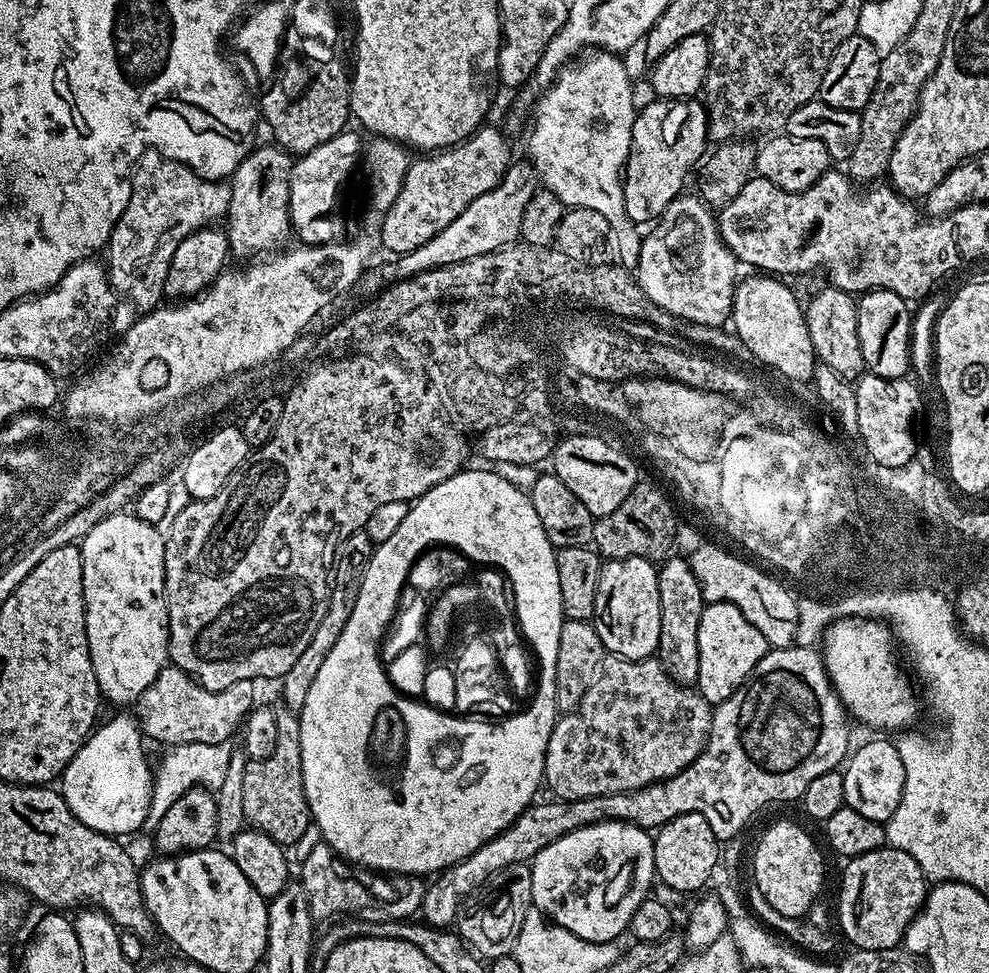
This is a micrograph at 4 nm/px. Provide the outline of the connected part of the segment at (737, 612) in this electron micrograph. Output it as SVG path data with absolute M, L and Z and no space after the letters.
M708 604L702 614L702 622L698 622L698 678L695 687L710 705L717 705L728 700L751 677L754 666L770 651L766 637L751 624L742 614L742 610L733 604Z

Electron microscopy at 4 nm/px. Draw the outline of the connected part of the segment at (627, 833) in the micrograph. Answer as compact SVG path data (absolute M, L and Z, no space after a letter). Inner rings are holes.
M603 820L600 824L579 828L550 842L550 846L541 850L530 864L534 907L544 913L553 924L578 934L578 938L586 938L599 944L615 941L615 936L629 931L634 910L638 910L640 903L649 899L653 891L657 874L652 841L653 837L636 824L624 824L620 820ZM611 888L616 888L616 896L608 896Z

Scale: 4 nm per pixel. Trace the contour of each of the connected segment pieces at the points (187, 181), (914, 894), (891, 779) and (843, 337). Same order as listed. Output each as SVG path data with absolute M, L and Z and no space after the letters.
M149 150L140 155L140 162L132 174L130 202L126 202L126 210L122 210L122 218L118 218L106 245L108 278L112 281L113 288L132 305L133 309L145 313L161 307L165 299L166 270L170 270L170 258L174 258L174 250L178 250L182 238L194 234L200 228L207 228L223 221L228 215L231 193L231 183L207 180L194 169L187 168L177 160L166 158L160 152Z
M885 846L878 850L870 850L870 854L851 857L844 868L844 881L840 884L840 916L838 912L838 928L844 931L844 936L850 945L857 949L886 950L895 948L903 941L904 931L912 925L912 920L924 907L928 899L930 881L924 875L922 866L906 854L906 850L898 850Z
M868 740L860 749L853 751L847 757L846 767L843 769L846 794L844 803L849 808L858 810L865 818L874 818L874 822L887 825L889 818L898 810L898 802L902 802L902 790L906 786L906 766L902 766L902 758L898 758L895 743L889 740Z
M824 286L804 308L806 326L810 330L810 342L816 351L817 361L830 366L834 374L842 374L844 380L853 382L859 380L866 372L862 358L862 342L858 342L857 303L857 297L853 293Z

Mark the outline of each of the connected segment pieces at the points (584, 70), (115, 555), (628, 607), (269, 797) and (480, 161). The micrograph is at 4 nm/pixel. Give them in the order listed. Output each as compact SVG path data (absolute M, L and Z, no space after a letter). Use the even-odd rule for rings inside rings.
M598 50L561 69L556 81L541 94L534 108L534 122L528 138L530 158L540 174L541 183L565 204L565 207L595 210L607 222L608 253L611 261L632 272L638 264L643 240L641 229L626 211L623 167L627 164L633 124L638 111L627 68L619 55Z
M121 510L119 512L111 513L105 516L102 522L98 522L96 525L90 529L87 534L84 535L82 543L79 545L80 549L80 557L82 558L82 586L84 587L84 617L86 618L86 638L88 639L88 653L90 654L90 658L92 659L92 665L94 666L94 674L98 678L98 686L100 687L101 697L105 701L108 700L112 704L128 704L128 706L135 705L136 701L140 699L140 695L147 690L152 683L154 682L154 678L158 678L158 674L161 670L166 667L166 661L168 660L168 603L166 602L166 598L164 597L164 536L160 528L154 524L147 524L146 522L142 522L139 518L136 517L131 511Z
M641 556L610 560L601 567L594 623L605 653L621 656L623 660L647 660L659 649L662 630L659 581L657 565Z
M280 710L276 713L278 735L274 752L265 760L253 760L245 763L242 774L242 806L246 809L246 821L262 834L274 838L274 842L291 846L296 844L308 832L308 824L313 823L312 812L308 808L308 799L302 778L302 730L297 713Z
M482 126L461 144L416 158L420 160L413 159L409 163L402 190L394 206L383 213L378 225L380 240L392 254L409 252L414 245L426 242L431 236L450 226L450 222L454 222L454 218L458 218L458 214L462 214L462 210L466 210L466 206L470 206L474 198L482 198L482 194L494 190L496 183L510 166L510 160L508 144L504 141L505 133L488 127ZM404 220L408 220L408 232L412 235L412 241L404 237Z

